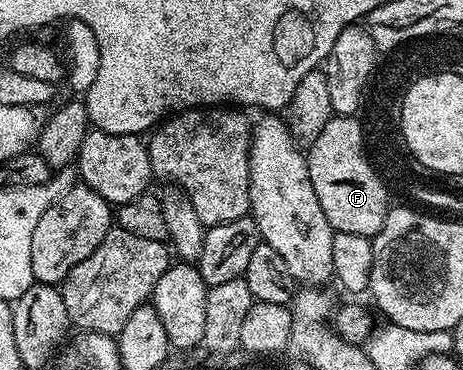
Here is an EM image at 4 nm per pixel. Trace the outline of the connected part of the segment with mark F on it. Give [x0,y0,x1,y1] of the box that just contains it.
[307,114,390,237]

